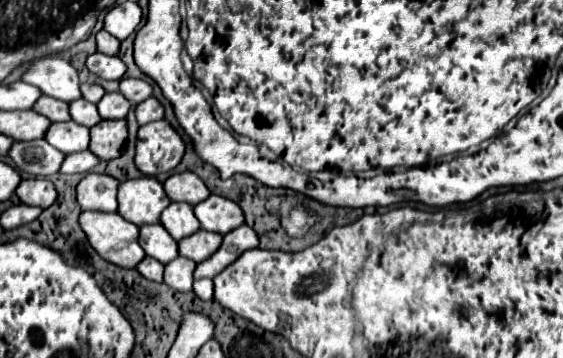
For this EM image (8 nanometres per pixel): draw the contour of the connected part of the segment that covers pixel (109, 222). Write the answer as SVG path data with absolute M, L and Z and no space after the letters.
M88 210L80 214L78 222L90 246L104 260L120 268L136 268L146 256L138 244L138 226L132 226L120 214Z

